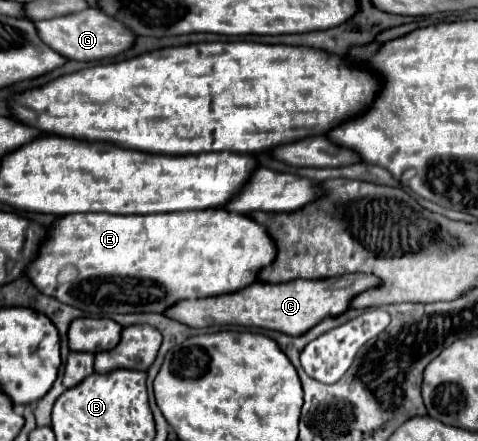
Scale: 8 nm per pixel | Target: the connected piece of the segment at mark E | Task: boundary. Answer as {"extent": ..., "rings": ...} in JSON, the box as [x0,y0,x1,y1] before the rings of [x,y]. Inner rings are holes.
{"extent":[26,209,276,315],"rings":[[[226,209],[154,213],[154,215],[110,215],[110,213],[74,213],[60,217],[40,255],[26,269],[26,277],[46,295],[78,307],[90,315],[112,313],[162,313],[184,299],[216,297],[236,293],[252,285],[258,271],[276,259],[276,245],[268,231],[248,215]],[[64,265],[78,267],[74,285],[60,285],[56,275]]]}

